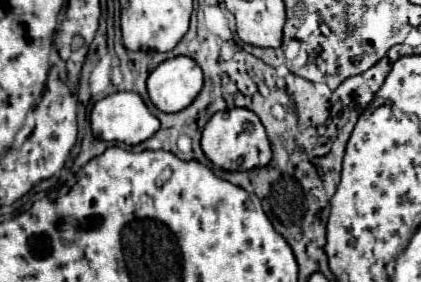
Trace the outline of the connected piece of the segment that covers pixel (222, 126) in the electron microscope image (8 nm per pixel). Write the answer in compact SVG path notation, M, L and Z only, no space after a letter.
M243 107L215 113L203 129L201 149L209 161L213 161L217 167L223 167L227 171L253 169L259 165L267 165L267 161L271 161L271 145L261 119L253 111Z

